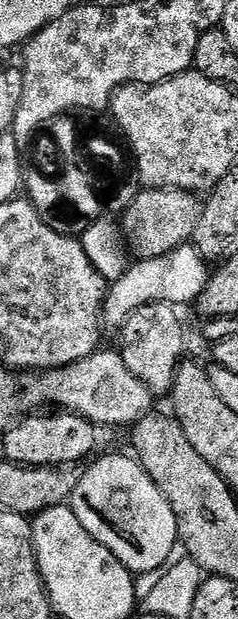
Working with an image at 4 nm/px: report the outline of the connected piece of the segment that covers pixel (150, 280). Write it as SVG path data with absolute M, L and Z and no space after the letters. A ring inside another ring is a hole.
M193 244L181 245L168 255L156 259L138 261L131 264L130 270L109 286L105 306L104 321L107 326L120 327L140 307L157 301L167 302L175 307L183 307L197 302L208 280L208 262L194 250ZM207 269L207 271L206 271Z

